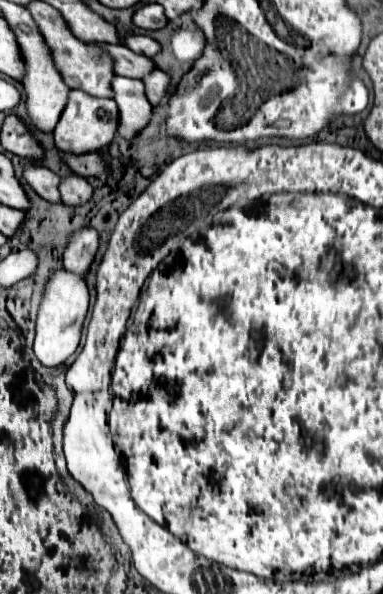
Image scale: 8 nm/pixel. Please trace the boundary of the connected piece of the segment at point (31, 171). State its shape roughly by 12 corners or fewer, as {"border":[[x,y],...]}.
{"border":[[29,164],[23,178],[49,202],[61,202],[61,178],[45,166]]}

